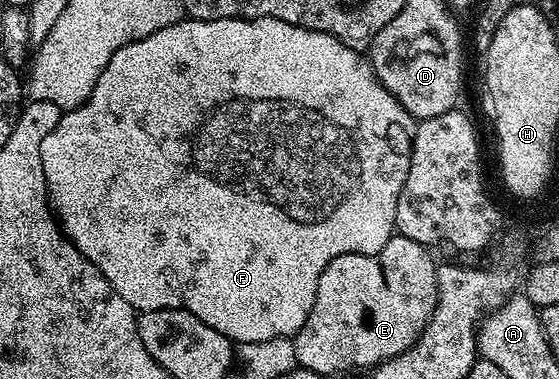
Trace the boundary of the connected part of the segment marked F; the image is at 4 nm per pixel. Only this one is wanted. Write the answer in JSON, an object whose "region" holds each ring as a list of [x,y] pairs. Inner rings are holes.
{"region":[[[233,17],[232,19],[212,19],[211,21],[183,19],[144,39],[136,39],[114,52],[112,59],[108,59],[100,79],[96,79],[96,87],[90,98],[74,109],[65,110],[56,123],[56,127],[52,127],[52,131],[48,131],[48,135],[44,135],[44,139],[40,143],[40,159],[46,180],[46,192],[62,232],[102,272],[104,279],[108,279],[108,283],[112,283],[112,287],[116,291],[116,295],[120,295],[120,299],[128,302],[135,311],[187,309],[192,315],[196,315],[196,319],[200,319],[204,323],[208,323],[208,327],[220,331],[220,335],[224,335],[231,343],[247,345],[277,337],[293,338],[294,334],[300,331],[300,327],[304,327],[304,323],[312,311],[312,303],[316,303],[316,287],[324,267],[328,267],[328,263],[332,259],[345,253],[363,253],[364,255],[378,253],[380,247],[384,247],[384,243],[388,243],[388,239],[395,232],[396,203],[400,199],[404,179],[408,179],[415,128],[415,118],[411,117],[408,111],[404,111],[401,103],[378,81],[378,76],[370,66],[369,60],[359,50],[340,43],[340,39],[336,39],[332,35],[305,29],[292,23],[284,23],[284,19],[275,17]]]}

